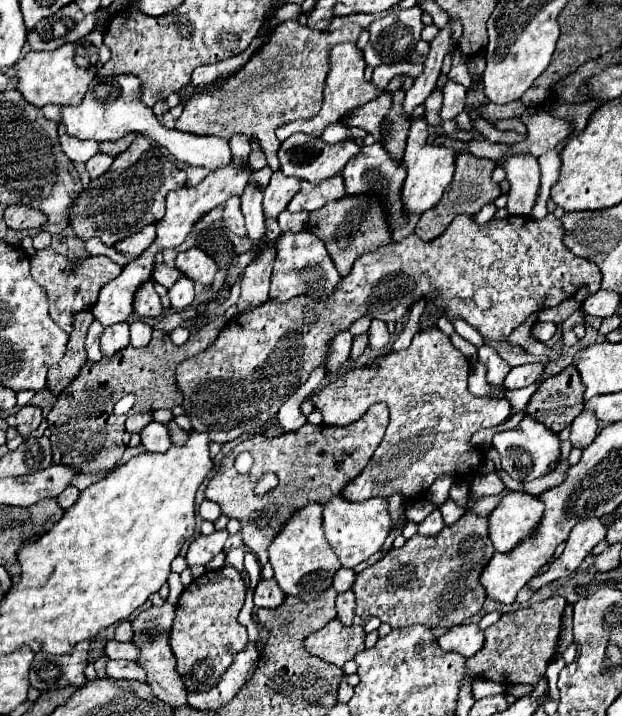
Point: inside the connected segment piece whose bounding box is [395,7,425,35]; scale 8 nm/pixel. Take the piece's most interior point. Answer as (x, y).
(411, 17)

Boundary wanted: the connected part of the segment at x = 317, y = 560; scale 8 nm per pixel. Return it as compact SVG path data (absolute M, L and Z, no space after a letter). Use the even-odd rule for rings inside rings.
M307 503L281 527L273 543L269 545L269 563L275 571L277 585L281 587L281 591L285 591L285 595L295 595L303 601L313 601L325 589L329 589L333 575L341 567L337 555L333 555L333 549L329 547L329 543L325 543L321 511L321 505Z

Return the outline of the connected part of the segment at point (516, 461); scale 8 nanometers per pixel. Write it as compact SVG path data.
M525 415L515 429L501 431L493 437L493 449L501 457L501 467L517 481L533 481L537 477L543 477L551 471L551 465L559 457L559 439L555 433L551 433L541 421Z

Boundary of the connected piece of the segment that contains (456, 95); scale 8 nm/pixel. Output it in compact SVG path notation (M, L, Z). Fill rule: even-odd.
M447 81L443 87L443 109L441 119L455 119L465 109L465 87L453 81Z

